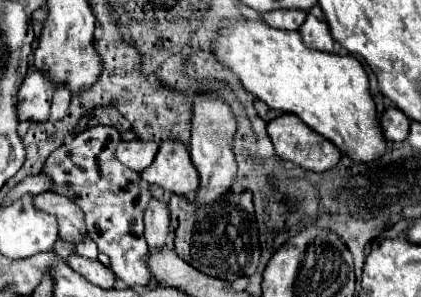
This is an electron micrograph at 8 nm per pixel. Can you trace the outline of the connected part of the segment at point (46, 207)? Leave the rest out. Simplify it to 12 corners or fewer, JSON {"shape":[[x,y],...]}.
{"shape":[[53,191],[35,205],[59,221],[63,241],[81,243],[87,235],[83,211]]}

